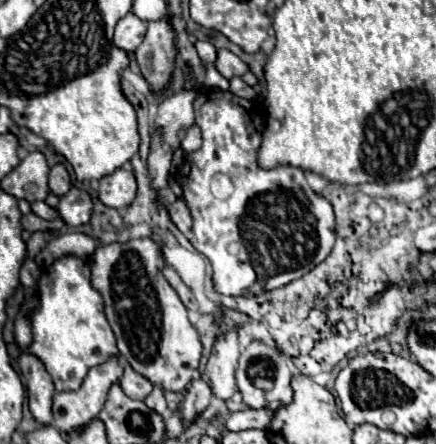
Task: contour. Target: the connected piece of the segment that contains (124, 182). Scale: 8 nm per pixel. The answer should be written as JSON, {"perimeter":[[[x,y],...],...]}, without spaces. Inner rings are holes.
{"perimeter":[[[116,169],[114,173],[100,179],[100,199],[104,205],[122,209],[128,207],[136,197],[136,177],[128,169]]]}

